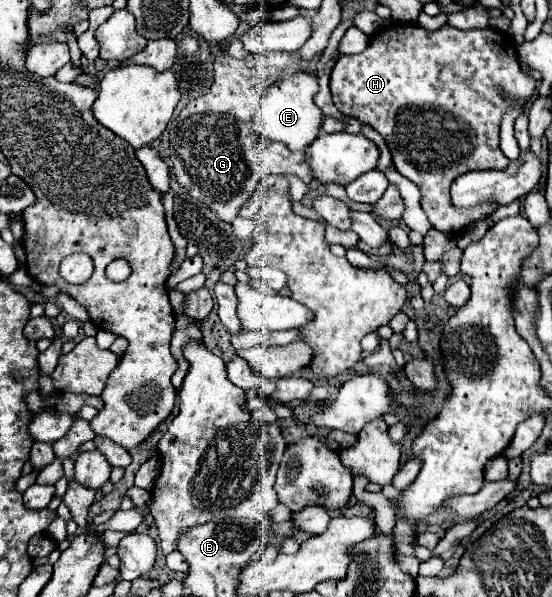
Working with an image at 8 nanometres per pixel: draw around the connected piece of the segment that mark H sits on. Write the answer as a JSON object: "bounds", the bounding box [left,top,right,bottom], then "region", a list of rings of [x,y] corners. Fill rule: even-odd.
{"bounds":[330,23,536,233],"region":[[[392,23],[380,29],[368,47],[358,55],[342,55],[330,77],[332,99],[344,115],[352,115],[368,125],[372,125],[388,143],[394,157],[402,153],[404,169],[398,169],[406,179],[410,179],[420,189],[420,203],[428,215],[434,229],[442,233],[458,233],[464,227],[490,217],[497,206],[481,203],[476,207],[456,207],[450,199],[452,181],[476,169],[502,171],[508,167],[510,159],[500,151],[500,119],[506,109],[498,87],[510,95],[532,95],[536,89],[536,79],[522,73],[518,63],[518,53],[512,37],[508,33],[498,33],[496,29],[456,29],[452,25],[442,25],[438,31],[426,31],[416,23]]]}

